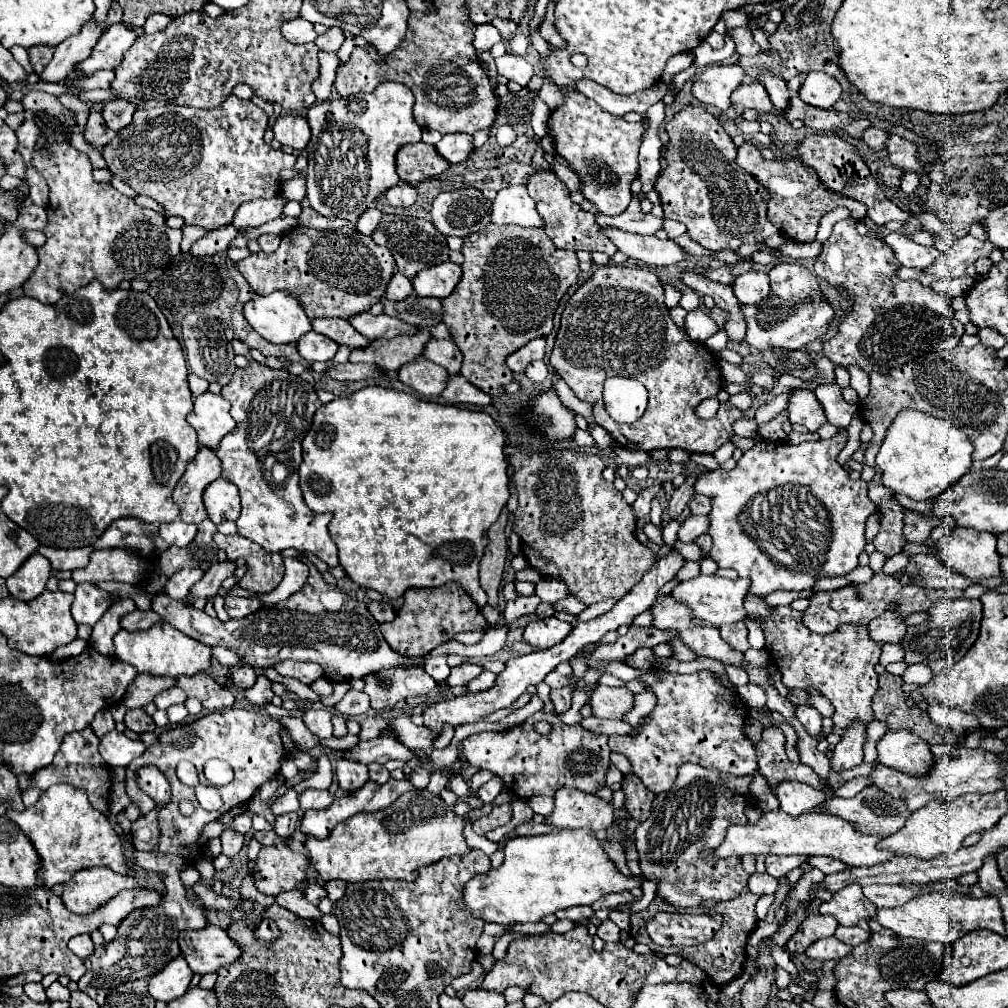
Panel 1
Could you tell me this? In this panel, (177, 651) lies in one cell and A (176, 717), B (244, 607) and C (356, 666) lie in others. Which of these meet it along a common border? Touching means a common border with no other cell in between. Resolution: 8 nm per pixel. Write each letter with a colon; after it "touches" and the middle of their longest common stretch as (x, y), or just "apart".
A: apart
B: apart
C: touches (187, 634)

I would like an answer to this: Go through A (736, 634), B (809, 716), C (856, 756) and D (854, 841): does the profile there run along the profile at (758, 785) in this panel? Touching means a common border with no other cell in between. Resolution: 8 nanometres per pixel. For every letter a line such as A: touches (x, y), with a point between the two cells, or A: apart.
A: apart
B: apart
C: apart
D: touches (771, 810)

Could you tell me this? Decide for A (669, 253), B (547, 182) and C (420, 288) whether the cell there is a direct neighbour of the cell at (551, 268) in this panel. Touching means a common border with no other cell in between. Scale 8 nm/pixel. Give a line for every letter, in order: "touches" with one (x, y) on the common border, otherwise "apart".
A: apart
B: touches (555, 244)
C: touches (456, 285)

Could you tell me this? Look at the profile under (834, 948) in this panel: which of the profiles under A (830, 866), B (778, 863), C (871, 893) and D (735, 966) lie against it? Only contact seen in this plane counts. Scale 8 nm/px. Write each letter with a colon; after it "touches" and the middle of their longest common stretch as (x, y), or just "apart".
A: apart
B: apart
C: apart
D: apart

